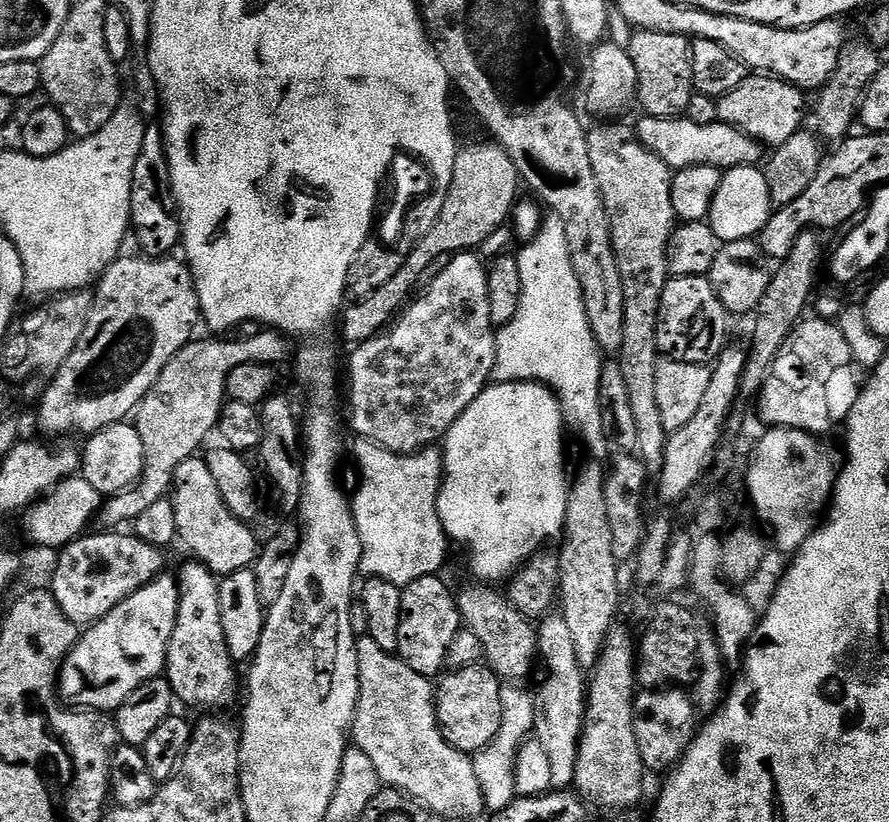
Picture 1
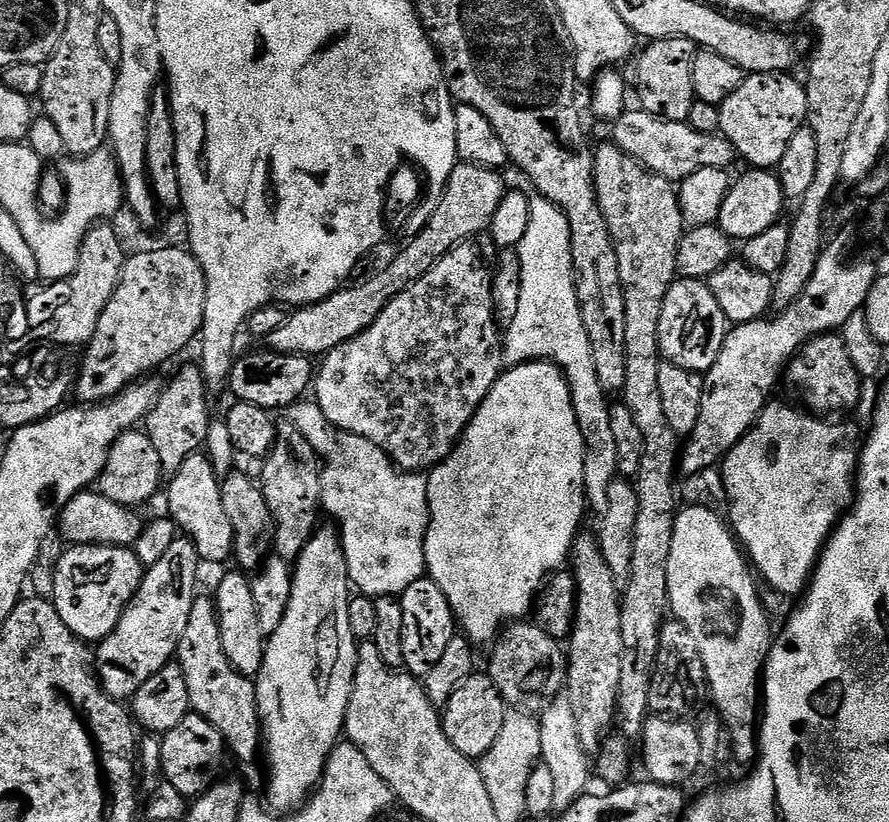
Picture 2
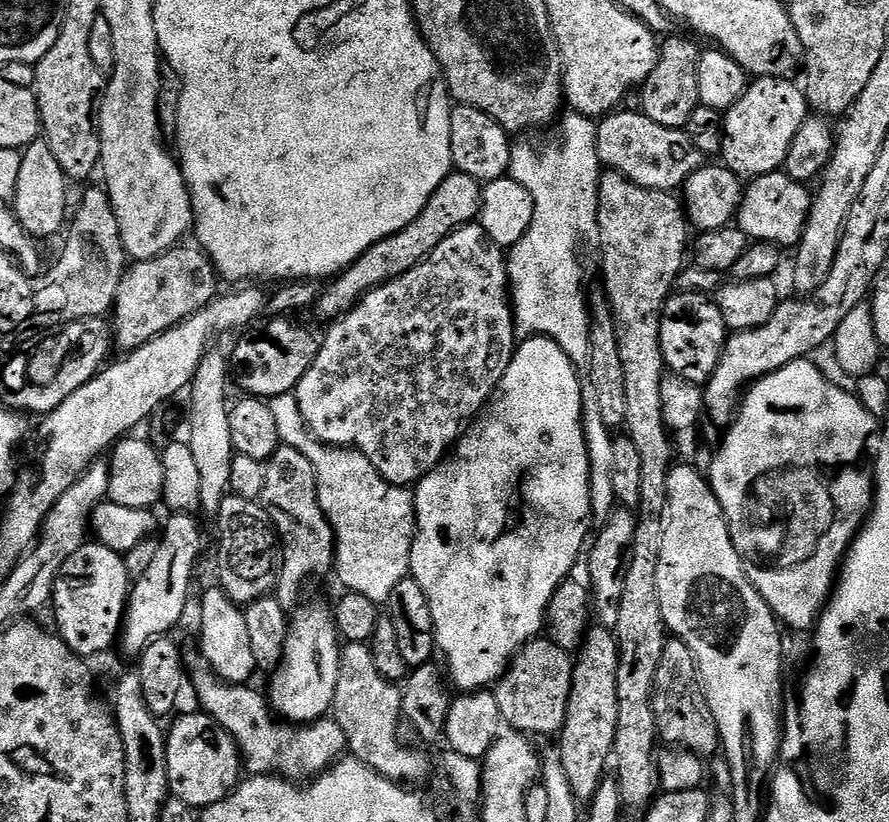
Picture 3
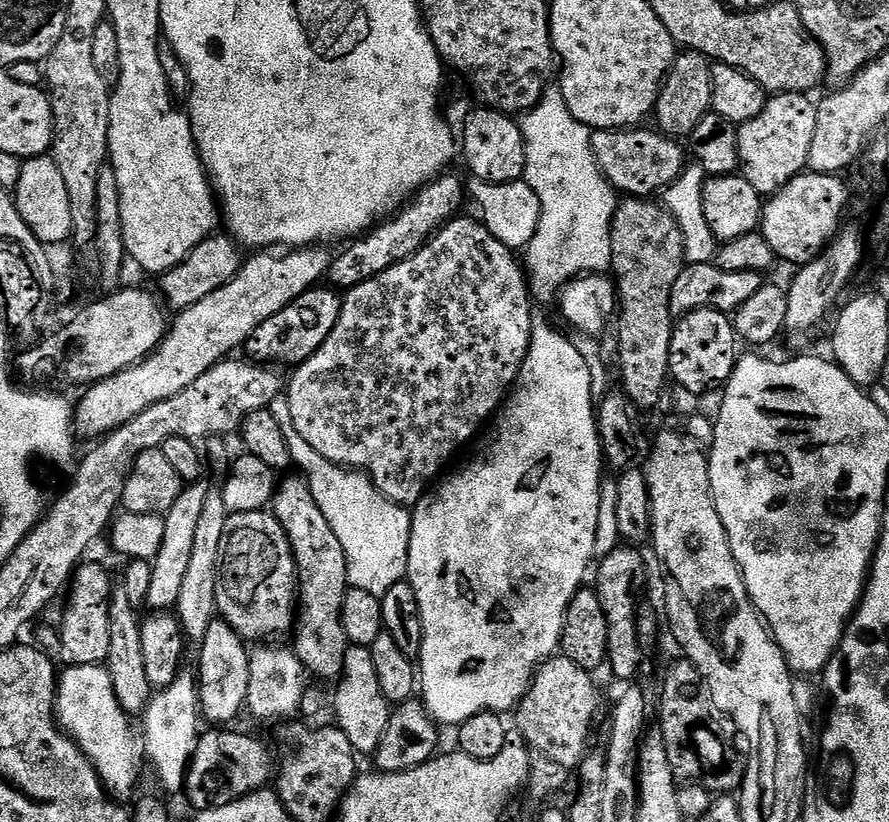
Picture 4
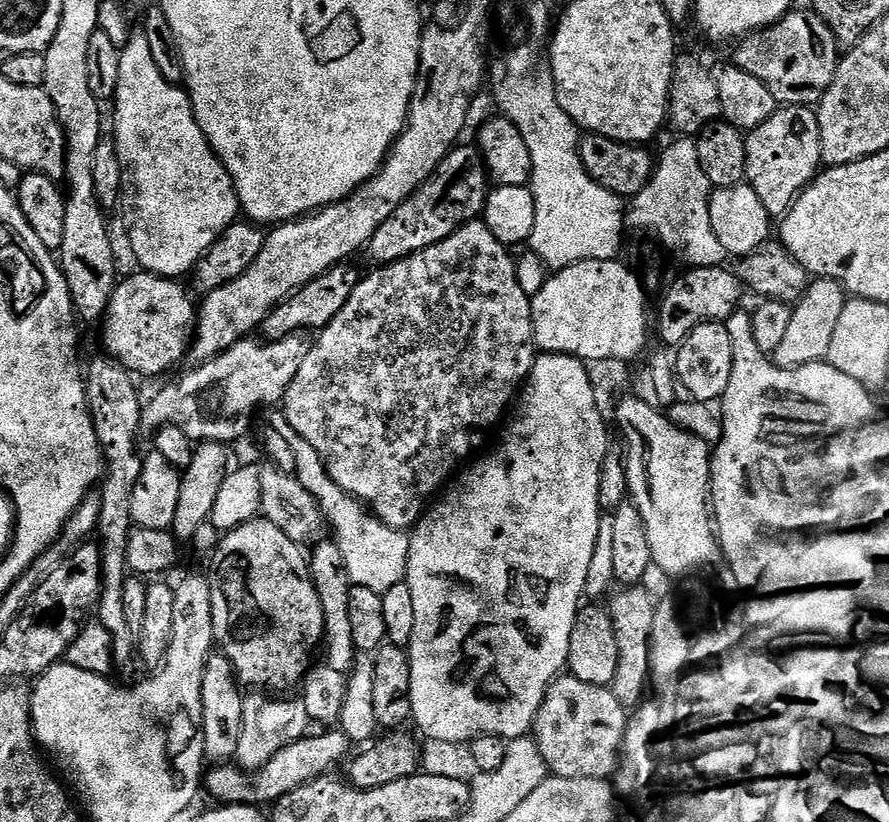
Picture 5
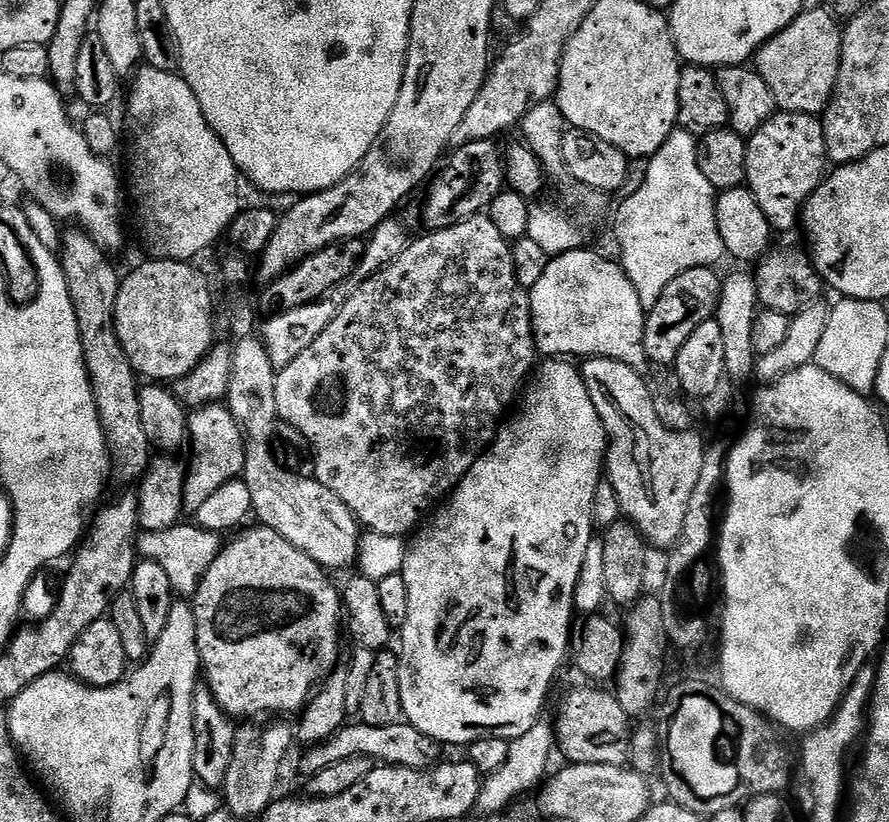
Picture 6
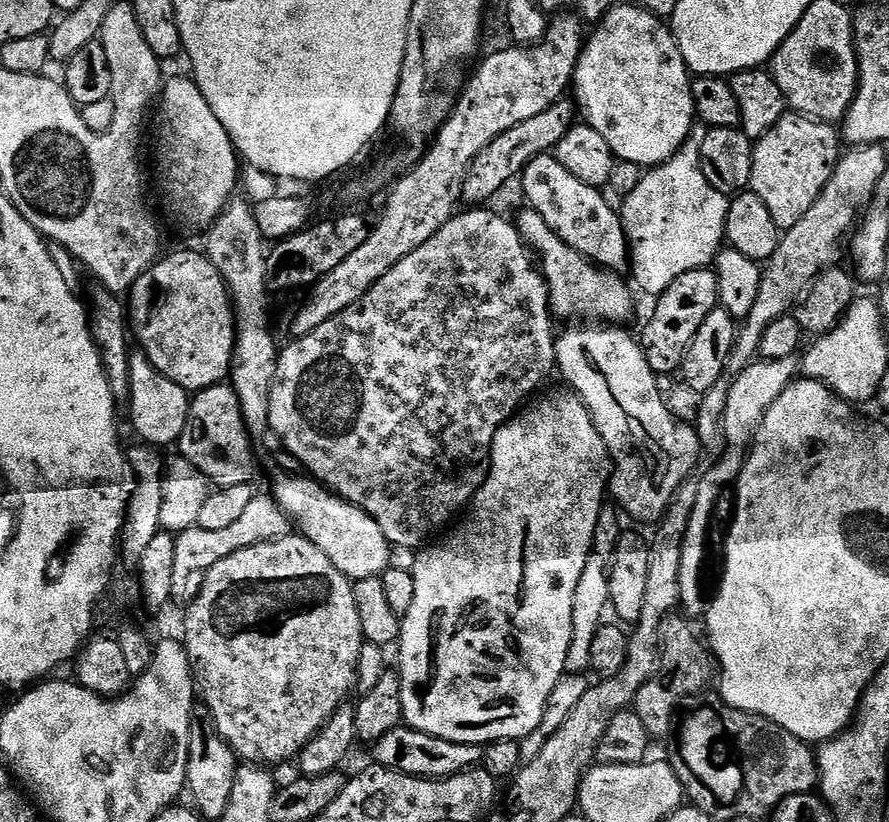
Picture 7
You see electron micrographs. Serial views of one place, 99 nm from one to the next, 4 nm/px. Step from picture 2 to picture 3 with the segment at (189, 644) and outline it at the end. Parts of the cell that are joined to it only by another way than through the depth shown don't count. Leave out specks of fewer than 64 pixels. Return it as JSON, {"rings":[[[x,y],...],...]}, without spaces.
{"rings":[[[200,654],[187,657],[186,672],[190,677],[191,691],[192,688],[196,691],[196,700],[200,703],[197,705],[231,734],[240,747],[243,767],[251,775],[273,775],[289,782],[311,782],[345,755],[348,747],[346,734],[342,734],[342,726],[338,726],[336,720],[325,718],[297,725],[285,722],[274,715],[265,693],[263,696],[252,686],[219,680]]]}

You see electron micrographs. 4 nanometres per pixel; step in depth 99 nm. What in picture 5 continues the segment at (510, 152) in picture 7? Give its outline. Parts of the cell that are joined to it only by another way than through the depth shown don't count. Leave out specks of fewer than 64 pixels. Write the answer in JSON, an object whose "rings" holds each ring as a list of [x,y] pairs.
{"rings":[[[463,145],[453,148],[436,168],[435,174],[375,231],[368,254],[376,261],[374,263],[383,266],[444,241],[462,225],[475,221],[483,213],[489,191],[490,179],[479,149]]]}

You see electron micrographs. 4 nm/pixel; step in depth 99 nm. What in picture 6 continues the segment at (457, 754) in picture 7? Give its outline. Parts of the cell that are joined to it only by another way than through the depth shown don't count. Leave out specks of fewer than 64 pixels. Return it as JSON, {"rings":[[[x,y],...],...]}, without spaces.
{"rings":[[[363,722],[355,723],[349,723],[341,728],[325,744],[317,744],[305,751],[308,753],[305,754],[304,761],[300,764],[305,777],[318,774],[318,770],[326,770],[326,766],[334,766],[334,762],[346,762],[346,758],[358,758],[359,756],[369,756],[372,761],[384,766],[399,766],[419,772],[427,772],[428,769],[441,763],[442,745],[440,741],[430,738],[430,734],[422,734],[422,730],[418,730],[413,724],[401,722],[390,726],[370,726]]]}

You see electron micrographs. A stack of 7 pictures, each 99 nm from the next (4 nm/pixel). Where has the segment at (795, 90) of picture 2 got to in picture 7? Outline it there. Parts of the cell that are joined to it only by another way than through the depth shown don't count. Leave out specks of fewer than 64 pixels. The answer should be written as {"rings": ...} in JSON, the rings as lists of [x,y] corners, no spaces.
{"rings":[[[786,114],[752,149],[752,183],[750,191],[762,198],[781,233],[798,226],[798,221],[818,202],[826,182],[842,155],[842,140],[837,129],[809,116]]]}

